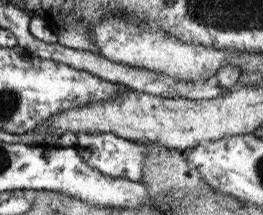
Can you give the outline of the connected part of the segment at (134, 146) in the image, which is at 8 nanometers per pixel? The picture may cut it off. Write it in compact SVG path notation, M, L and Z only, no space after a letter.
M77 132L74 147L86 165L108 177L139 182L143 175L147 144L132 142L110 133Z

